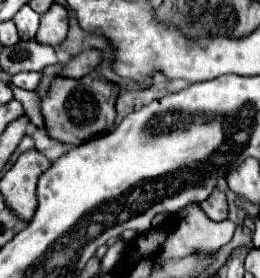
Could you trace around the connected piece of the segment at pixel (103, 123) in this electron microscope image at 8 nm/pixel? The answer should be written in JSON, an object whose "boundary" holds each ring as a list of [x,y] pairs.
{"boundary":[[[56,77],[40,101],[40,111],[44,117],[46,131],[52,139],[64,145],[80,145],[114,125],[116,117],[116,97],[120,89],[108,81],[92,81],[92,79],[64,79]]]}

